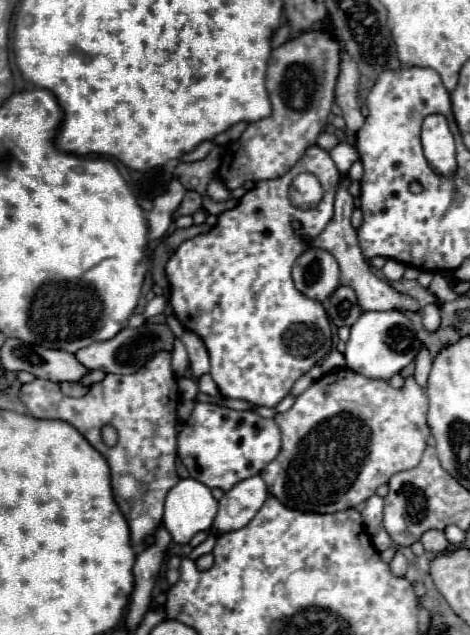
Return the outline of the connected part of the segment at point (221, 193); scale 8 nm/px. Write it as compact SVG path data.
M212 179L212 181L210 181L210 185L208 185L208 195L210 195L212 199L216 199L216 201L224 201L224 199L230 197L230 195L228 195L228 189L224 187L224 183L222 183L220 179Z

